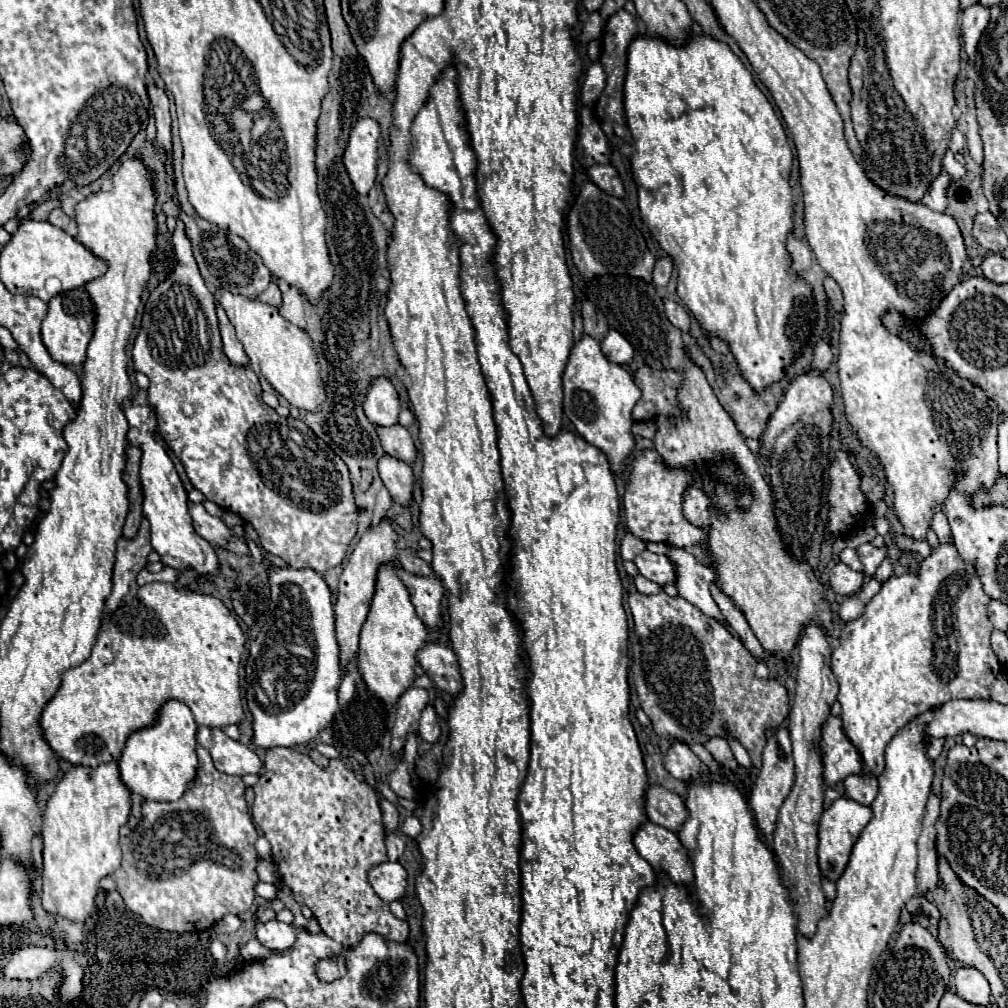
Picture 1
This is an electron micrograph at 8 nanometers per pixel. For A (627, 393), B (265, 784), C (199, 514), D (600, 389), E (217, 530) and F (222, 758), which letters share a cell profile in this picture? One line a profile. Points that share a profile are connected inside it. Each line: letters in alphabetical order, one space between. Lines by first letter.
A D
B
C E
F

